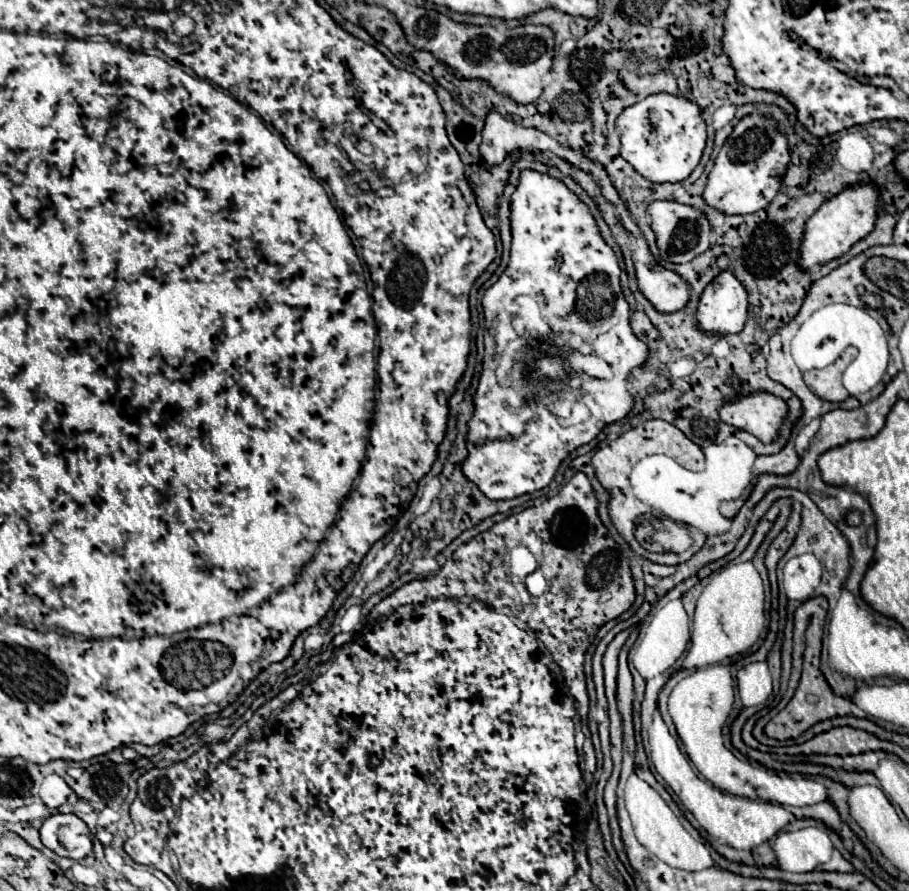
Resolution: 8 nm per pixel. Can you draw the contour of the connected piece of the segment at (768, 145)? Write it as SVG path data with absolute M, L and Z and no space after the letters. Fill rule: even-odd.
M746 116L734 126L734 132L716 156L702 198L710 208L716 208L726 216L752 214L766 208L778 194L788 164L790 152L786 146L786 136L780 134L778 124L772 118Z

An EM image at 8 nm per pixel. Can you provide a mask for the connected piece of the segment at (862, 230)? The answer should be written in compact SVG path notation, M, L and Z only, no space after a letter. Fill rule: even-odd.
M860 184L846 188L838 196L830 198L820 206L820 210L808 220L800 244L800 270L810 270L812 266L822 266L850 250L852 244L868 236L874 228L876 212L878 212L878 192L872 184Z

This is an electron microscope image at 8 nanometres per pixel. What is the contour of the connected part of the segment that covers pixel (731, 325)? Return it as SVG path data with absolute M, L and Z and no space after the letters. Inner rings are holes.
M720 272L702 292L696 308L696 326L706 334L736 334L748 318L748 294L730 274Z

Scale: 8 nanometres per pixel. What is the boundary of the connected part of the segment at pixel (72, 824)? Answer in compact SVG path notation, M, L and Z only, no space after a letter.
M54 814L46 818L40 828L40 838L46 848L72 860L86 858L94 842L90 828L74 814Z

